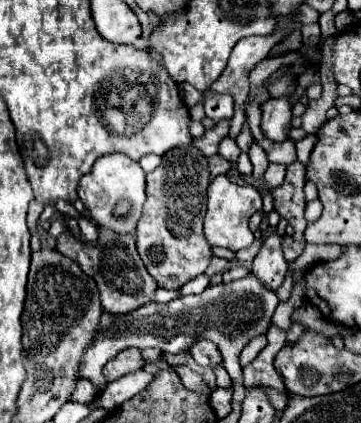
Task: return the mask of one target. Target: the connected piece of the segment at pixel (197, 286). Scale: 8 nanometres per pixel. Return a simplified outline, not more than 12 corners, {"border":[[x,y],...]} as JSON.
{"border":[[205,274],[185,282],[179,294],[199,294],[209,286]]}

